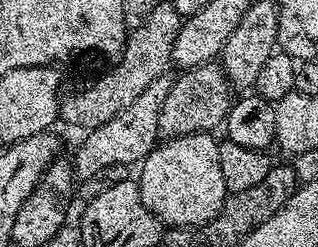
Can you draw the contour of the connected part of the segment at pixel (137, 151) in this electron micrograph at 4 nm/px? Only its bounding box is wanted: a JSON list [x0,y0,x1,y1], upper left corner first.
[71,77,173,180]

